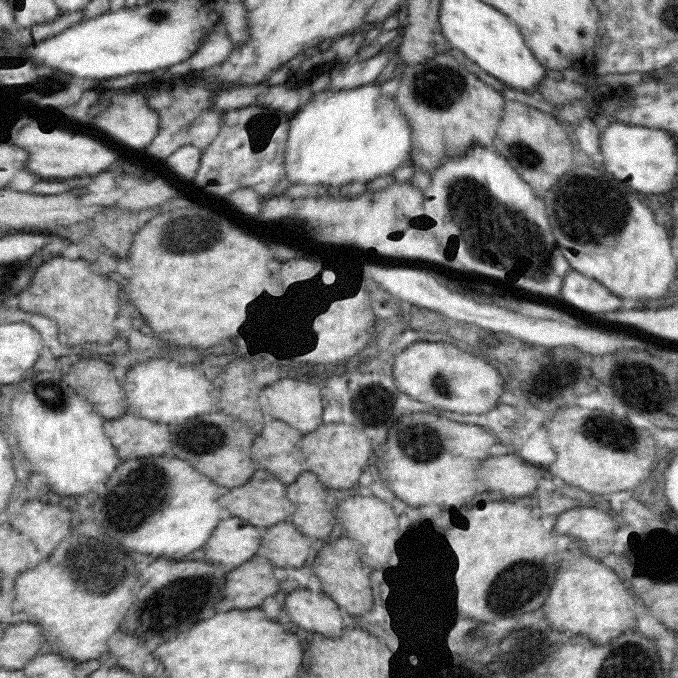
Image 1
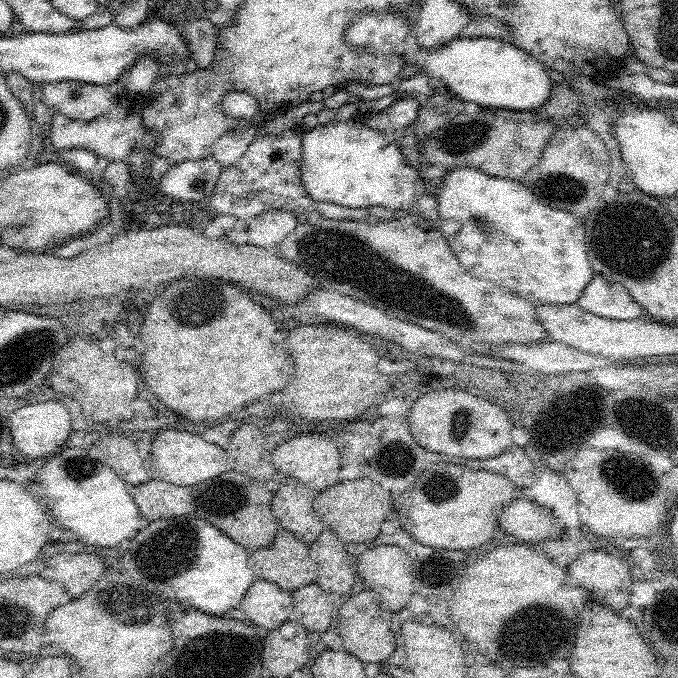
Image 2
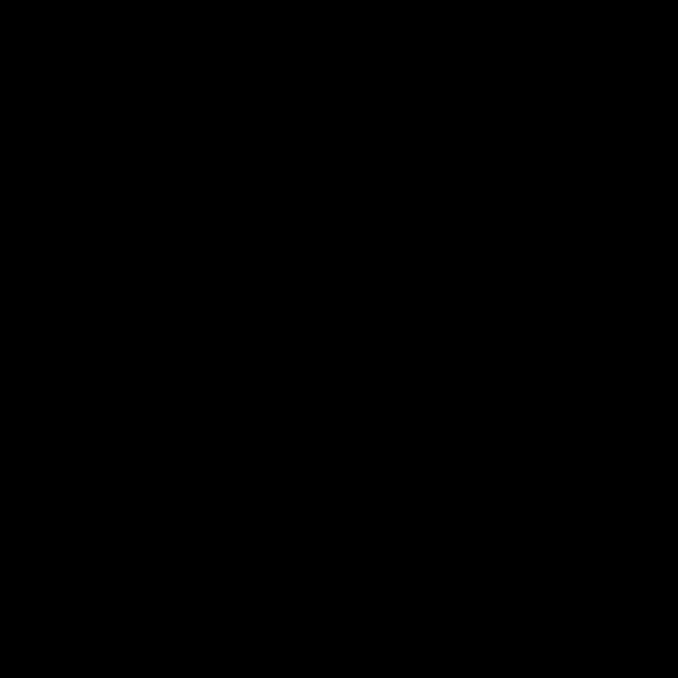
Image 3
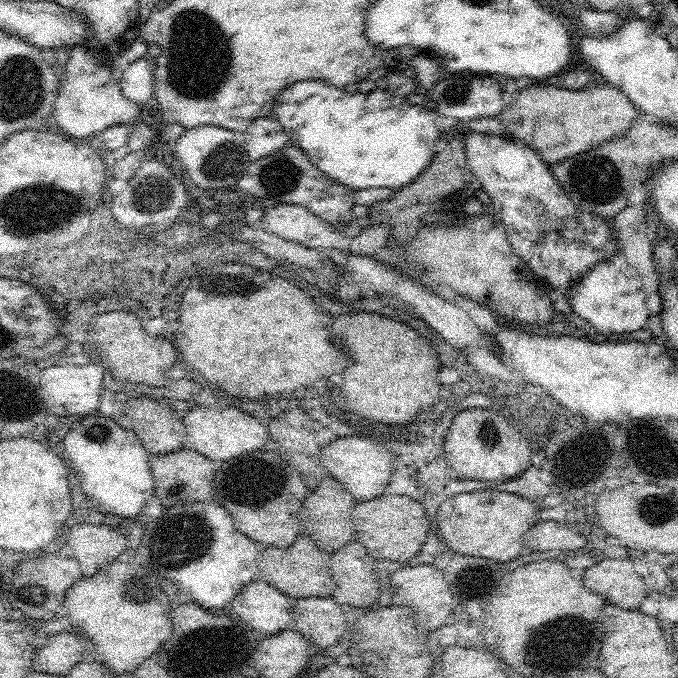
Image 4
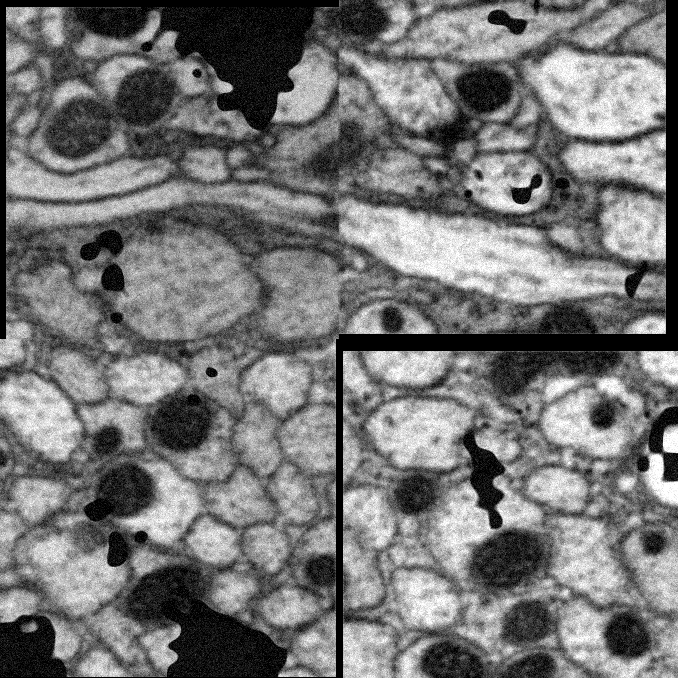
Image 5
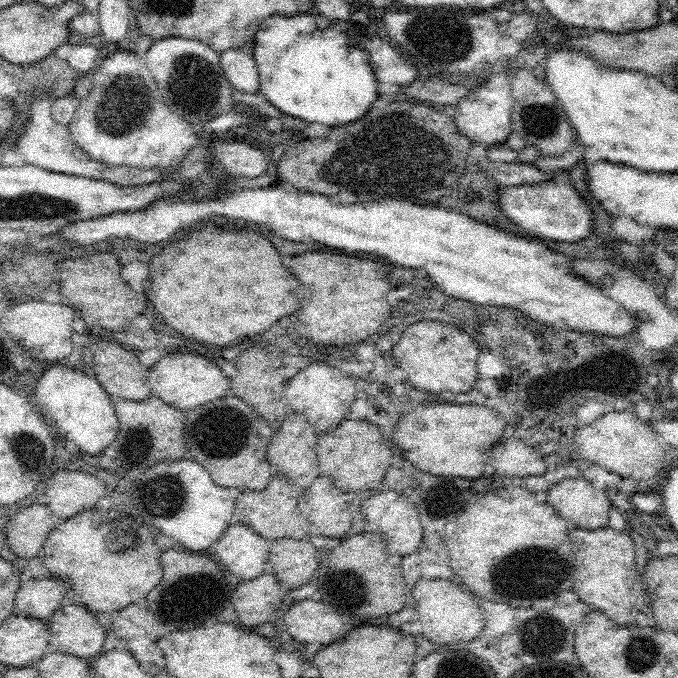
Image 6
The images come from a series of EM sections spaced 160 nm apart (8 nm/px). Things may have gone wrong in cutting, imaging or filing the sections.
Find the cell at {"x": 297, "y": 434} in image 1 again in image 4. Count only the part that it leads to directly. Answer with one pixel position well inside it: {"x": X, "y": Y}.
{"x": 326, "y": 516}

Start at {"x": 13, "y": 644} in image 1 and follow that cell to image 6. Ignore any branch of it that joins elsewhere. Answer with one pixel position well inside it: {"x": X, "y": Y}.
{"x": 40, "y": 597}

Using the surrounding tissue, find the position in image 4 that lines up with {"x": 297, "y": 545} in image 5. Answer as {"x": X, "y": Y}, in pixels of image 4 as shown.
{"x": 355, "y": 631}

